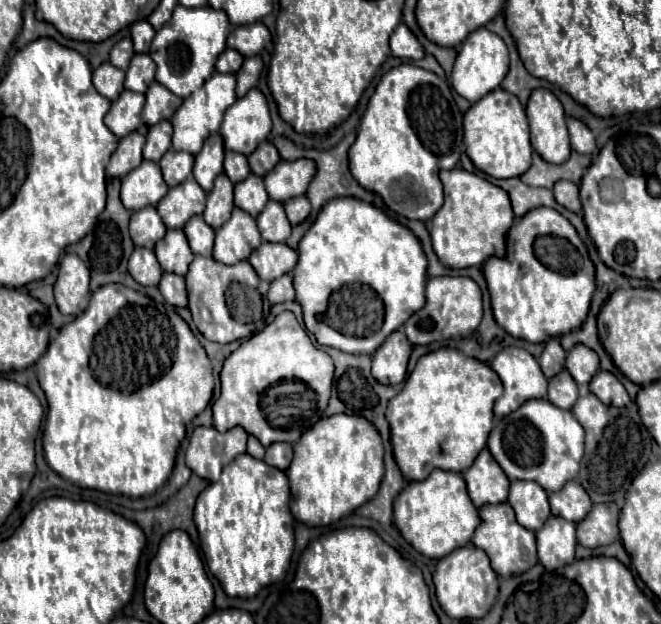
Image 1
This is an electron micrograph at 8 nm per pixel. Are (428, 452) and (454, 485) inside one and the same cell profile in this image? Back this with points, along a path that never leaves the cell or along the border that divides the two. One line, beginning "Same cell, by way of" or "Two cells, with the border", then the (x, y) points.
Two cells, with the border (407, 483), (411, 481), (424, 481), (430, 475), (430, 472), (436, 468), (444, 469), (445, 471), (453, 471), (453, 473), (462, 474)

